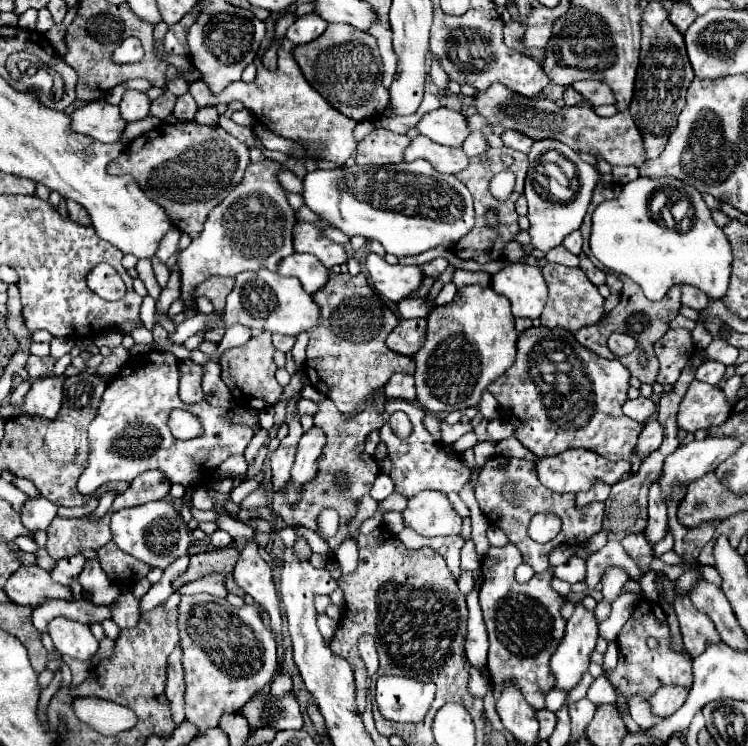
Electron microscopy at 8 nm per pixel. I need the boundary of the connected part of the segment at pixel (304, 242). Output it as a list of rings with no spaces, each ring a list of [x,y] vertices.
[[[296,225],[294,251],[310,253],[310,255],[318,257],[324,263],[324,267],[328,267],[328,269],[332,269],[334,265],[342,265],[346,261],[344,247],[326,239],[320,233],[320,227],[314,227],[314,225]]]

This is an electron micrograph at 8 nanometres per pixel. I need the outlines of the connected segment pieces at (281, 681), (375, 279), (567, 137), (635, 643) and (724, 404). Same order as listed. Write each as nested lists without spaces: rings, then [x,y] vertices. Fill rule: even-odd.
[[[280,673],[272,683],[270,683],[270,697],[280,699],[286,697],[292,691],[292,675],[290,673]]]
[[[368,253],[366,273],[370,277],[372,287],[394,303],[406,299],[414,289],[418,289],[424,277],[416,265],[390,265],[376,253]]]
[[[492,83],[486,91],[478,91],[472,107],[488,121],[488,125],[502,125],[506,129],[516,129],[534,141],[556,139],[566,143],[576,153],[590,153],[596,159],[604,159],[610,165],[634,165],[640,167],[644,157],[644,145],[638,127],[634,125],[628,111],[620,111],[614,117],[600,117],[590,107],[558,107],[548,99],[524,99],[512,93],[502,83]]]
[[[640,601],[622,631],[618,633],[618,667],[608,671],[604,669],[604,675],[610,679],[614,689],[622,695],[624,703],[628,703],[630,695],[640,695],[644,699],[650,699],[654,691],[662,685],[680,685],[684,689],[690,689],[692,685],[692,657],[688,653],[676,653],[672,649],[672,633],[666,621],[666,615],[662,607],[654,601]],[[648,637],[658,639],[658,649],[648,649],[646,641]]]
[[[692,381],[686,397],[680,403],[678,427],[694,433],[698,429],[708,429],[722,425],[732,413],[732,403],[720,387]]]

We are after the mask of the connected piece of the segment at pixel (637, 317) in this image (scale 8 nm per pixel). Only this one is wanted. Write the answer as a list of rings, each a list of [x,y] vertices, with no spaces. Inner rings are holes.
[[[620,277],[620,281],[624,283],[624,289],[622,289],[622,293],[620,293],[622,299],[620,299],[618,307],[612,309],[612,311],[602,319],[602,327],[600,327],[598,331],[590,331],[590,327],[582,327],[582,329],[578,329],[578,331],[574,333],[576,341],[578,341],[582,347],[594,351],[596,355],[600,355],[600,357],[604,357],[604,359],[614,359],[614,353],[608,351],[606,339],[608,339],[612,333],[616,333],[616,331],[618,331],[618,333],[628,333],[628,335],[636,337],[636,339],[640,341],[640,347],[642,347],[644,351],[652,353],[652,343],[654,343],[656,339],[660,339],[660,337],[668,331],[668,323],[678,315],[678,309],[680,309],[680,305],[682,305],[682,303],[680,303],[680,287],[678,287],[678,285],[674,285],[674,287],[666,293],[664,299],[660,299],[660,301],[648,301],[648,299],[644,297],[640,285],[636,285],[636,283],[630,281],[630,279],[626,281],[626,277]]]

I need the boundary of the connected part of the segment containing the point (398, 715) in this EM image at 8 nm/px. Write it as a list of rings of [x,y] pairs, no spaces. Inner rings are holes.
[[[380,677],[376,683],[376,701],[380,713],[390,721],[418,723],[434,701],[436,685],[412,681],[408,677]]]

